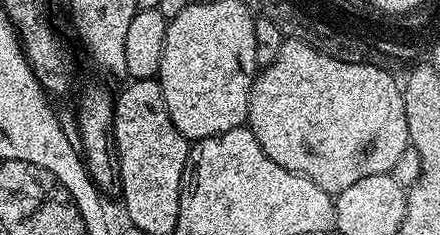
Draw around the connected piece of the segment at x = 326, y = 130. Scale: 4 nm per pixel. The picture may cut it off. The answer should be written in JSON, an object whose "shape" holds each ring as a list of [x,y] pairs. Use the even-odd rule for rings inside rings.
{"shape":[[[286,39],[279,49],[279,57],[275,57],[275,61],[264,64],[260,68],[257,78],[253,81],[251,97],[249,98],[247,126],[252,131],[255,141],[259,141],[263,153],[267,153],[267,157],[271,157],[271,161],[275,161],[275,165],[283,165],[288,171],[294,171],[296,175],[302,175],[311,181],[315,181],[315,185],[319,185],[319,189],[323,189],[329,195],[336,197],[343,189],[355,185],[355,181],[363,181],[363,177],[390,174],[395,161],[399,161],[399,157],[411,145],[409,130],[407,129],[407,113],[403,105],[402,88],[399,86],[398,80],[396,83],[385,70],[384,66],[373,62],[348,63],[347,61],[335,61],[335,57],[327,57],[323,53],[319,53],[319,49],[311,49],[311,45],[307,45],[303,41]]]}

